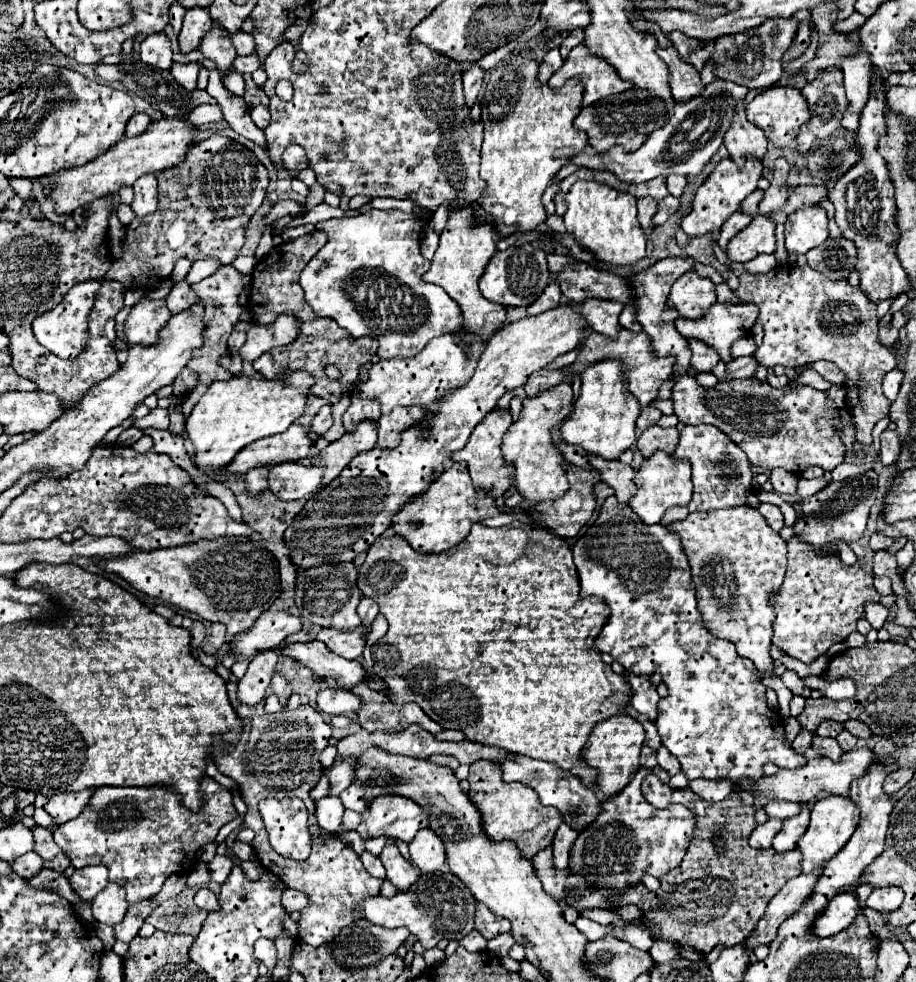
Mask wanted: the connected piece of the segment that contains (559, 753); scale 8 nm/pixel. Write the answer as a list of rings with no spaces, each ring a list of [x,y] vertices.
[[[514,521],[512,525],[500,527],[500,529],[490,529],[480,523],[472,525],[472,531],[468,537],[456,545],[456,549],[444,551],[440,555],[424,555],[414,551],[402,537],[386,537],[378,541],[376,545],[370,547],[366,553],[364,563],[360,565],[360,575],[358,575],[358,587],[362,595],[374,599],[380,605],[380,613],[388,619],[388,633],[378,641],[378,645],[372,645],[372,671],[386,681],[390,699],[398,705],[402,703],[418,703],[424,713],[442,725],[444,729],[456,729],[466,735],[468,741],[490,745],[490,747],[500,747],[510,753],[518,755],[528,755],[534,759],[544,759],[560,765],[562,769],[574,769],[574,765],[580,763],[580,751],[594,729],[596,723],[606,721],[614,715],[622,715],[624,707],[632,699],[632,687],[628,681],[614,673],[610,665],[606,665],[600,659],[600,653],[594,649],[594,639],[600,635],[604,623],[610,617],[610,609],[604,599],[600,597],[586,597],[582,599],[578,595],[578,571],[572,563],[572,549],[566,539],[550,533],[544,527],[532,527],[528,523]]]

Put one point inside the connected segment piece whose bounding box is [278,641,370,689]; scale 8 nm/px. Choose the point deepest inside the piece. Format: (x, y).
(315, 655)

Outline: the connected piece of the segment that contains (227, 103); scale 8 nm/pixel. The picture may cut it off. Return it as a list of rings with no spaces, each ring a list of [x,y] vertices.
[[[209,70],[209,80],[206,91],[209,95],[212,95],[218,105],[222,107],[222,113],[224,113],[224,119],[228,121],[228,125],[240,133],[242,137],[258,143],[258,145],[264,145],[264,133],[250,121],[250,109],[248,105],[244,103],[244,99],[232,95],[220,79],[220,72],[218,70]]]

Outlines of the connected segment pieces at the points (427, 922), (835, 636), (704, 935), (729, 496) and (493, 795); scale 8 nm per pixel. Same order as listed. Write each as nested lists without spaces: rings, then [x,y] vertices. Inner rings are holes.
[[[448,869],[420,875],[416,885],[408,893],[398,893],[390,899],[378,895],[360,903],[360,911],[366,921],[380,927],[408,927],[410,933],[418,935],[424,949],[436,947],[440,939],[460,941],[472,931],[472,915],[476,911],[476,899],[468,887],[452,875]],[[440,925],[440,931],[438,931]]]
[[[792,537],[788,541],[786,577],[772,597],[772,607],[776,607],[772,645],[802,663],[812,663],[824,655],[830,645],[844,641],[856,631],[858,619],[864,617],[864,603],[880,601],[872,579],[872,571],[864,571],[860,559],[854,565],[844,565],[836,553],[828,549],[818,551],[798,537]]]
[[[648,775],[642,783],[642,795],[646,799],[668,799],[670,803],[682,803],[696,815],[694,839],[680,863],[664,877],[660,877],[660,889],[648,891],[642,883],[628,887],[618,901],[608,901],[604,889],[592,889],[580,873],[568,873],[564,885],[564,901],[578,913],[586,909],[610,909],[612,905],[636,905],[642,909],[642,917],[660,929],[660,939],[672,941],[676,945],[688,945],[708,955],[716,945],[732,947],[740,943],[752,929],[756,921],[766,913],[768,901],[784,887],[784,883],[800,875],[800,849],[790,853],[776,853],[774,849],[752,849],[748,845],[750,831],[758,825],[754,821],[756,807],[746,805],[738,793],[732,793],[724,801],[710,803],[692,793],[690,789],[674,791],[660,783],[656,775]],[[718,827],[726,827],[726,853],[718,855],[712,845],[712,833]],[[782,863],[782,871],[778,869]]]
[[[698,425],[684,427],[680,431],[680,441],[674,451],[676,459],[688,459],[692,463],[692,483],[694,495],[688,503],[690,511],[708,511],[744,505],[748,493],[752,493],[752,471],[746,453],[728,439],[728,435],[720,433],[714,425]]]
[[[492,761],[472,763],[468,781],[470,781],[468,797],[478,807],[482,815],[482,829],[492,841],[506,841],[506,839],[514,841],[524,859],[532,859],[540,849],[552,843],[554,833],[562,823],[562,817],[556,809],[544,807],[538,801],[534,789],[528,789],[522,783],[504,783],[502,771]]]

